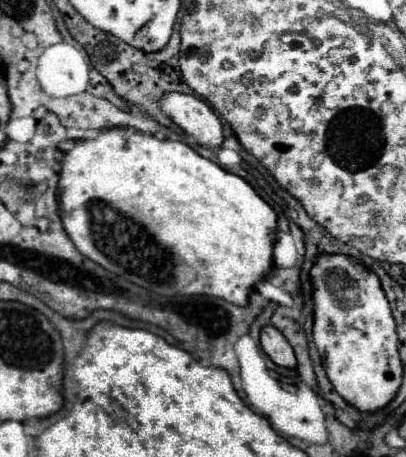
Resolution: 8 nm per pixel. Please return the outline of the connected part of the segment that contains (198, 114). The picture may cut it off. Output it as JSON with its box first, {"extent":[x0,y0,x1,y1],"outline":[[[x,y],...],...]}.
{"extent":[159,93,223,147],"outline":[[[163,93],[159,99],[161,111],[177,123],[197,143],[207,147],[219,147],[223,143],[223,127],[213,109],[195,95]]]}

